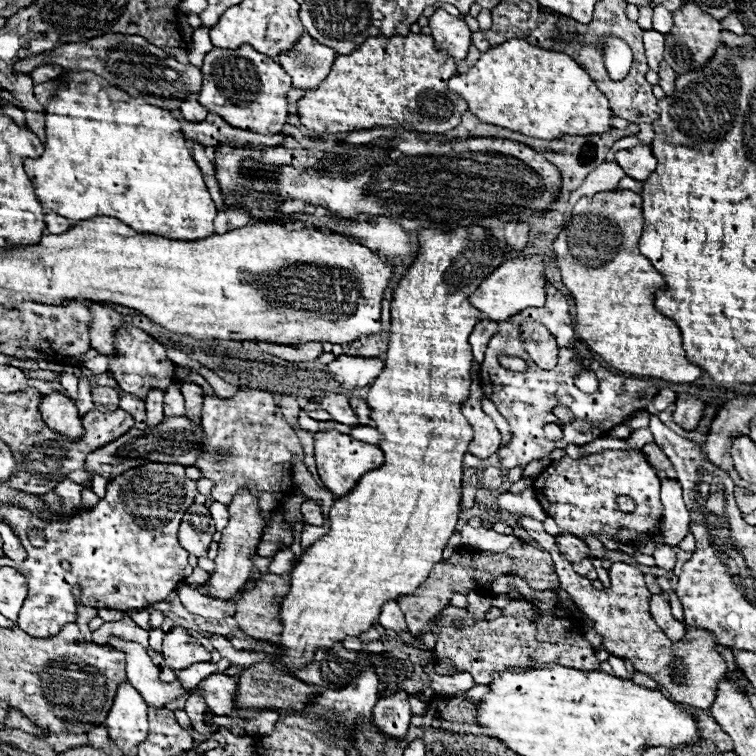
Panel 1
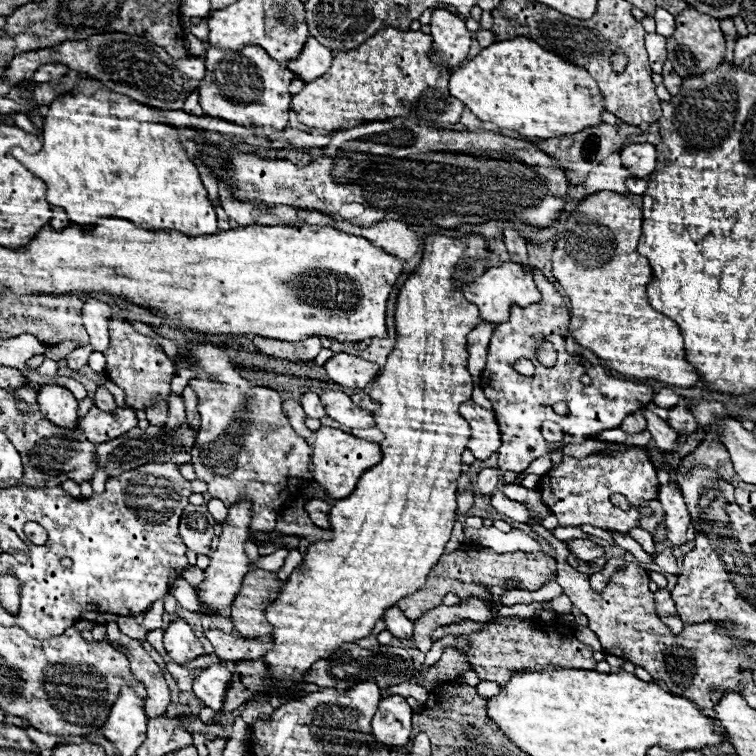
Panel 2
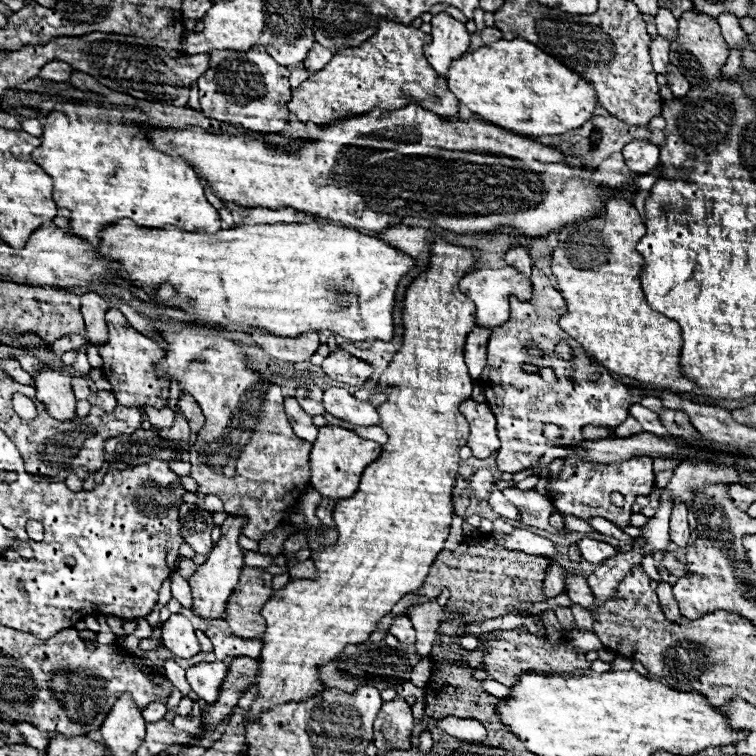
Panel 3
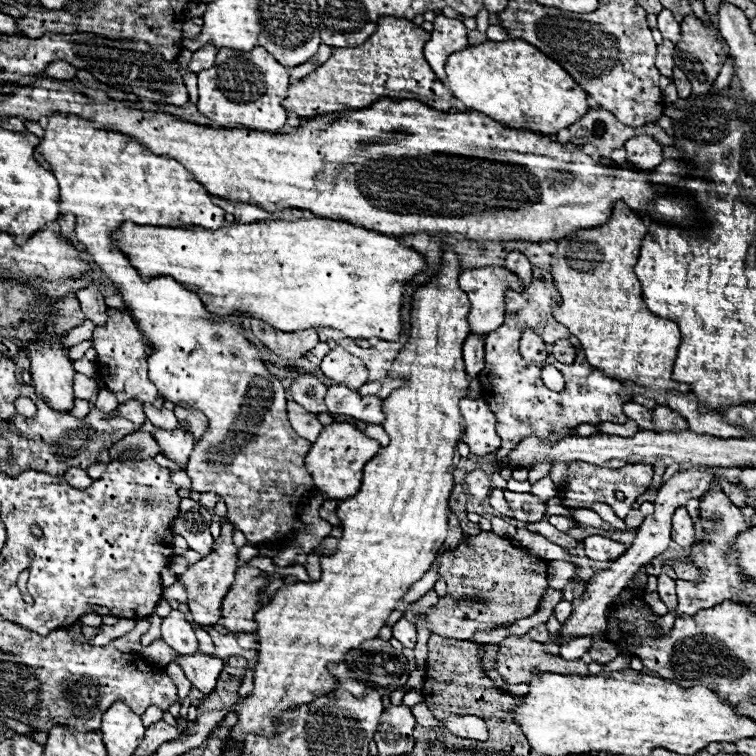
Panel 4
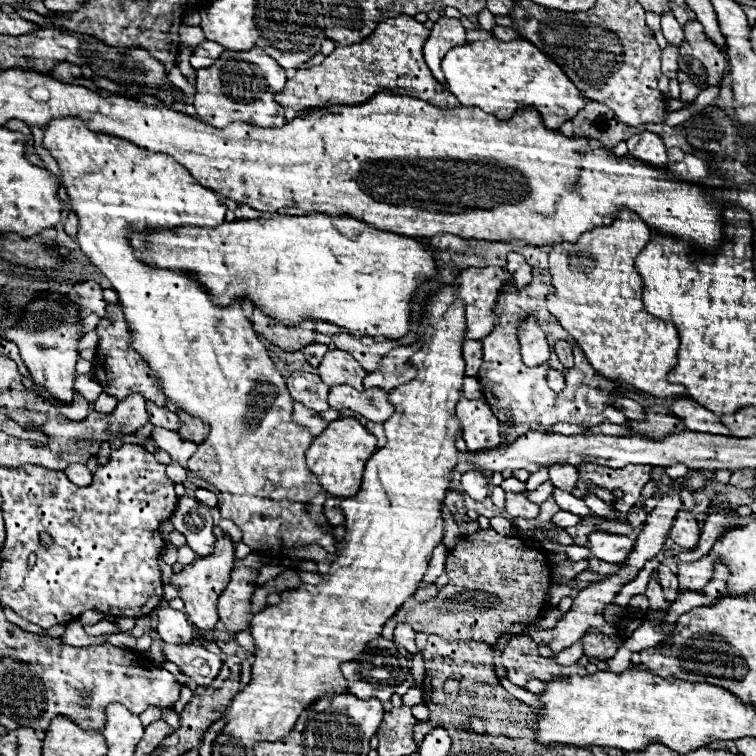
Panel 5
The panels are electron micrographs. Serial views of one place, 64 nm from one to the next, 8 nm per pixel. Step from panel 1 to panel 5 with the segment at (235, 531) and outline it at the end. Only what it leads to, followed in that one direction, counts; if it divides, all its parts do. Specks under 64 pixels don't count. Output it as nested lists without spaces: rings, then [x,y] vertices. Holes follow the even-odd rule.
[[[226,534],[224,538],[218,538],[218,540],[216,540],[216,546],[214,546],[212,556],[196,558],[192,564],[186,564],[180,574],[172,574],[168,586],[174,586],[174,588],[178,590],[180,598],[184,600],[186,614],[188,614],[190,622],[192,622],[198,630],[210,632],[210,630],[214,630],[214,626],[218,624],[216,600],[218,600],[222,588],[226,588],[226,584],[228,584],[228,580],[230,580],[232,568],[234,568],[234,544],[232,544],[230,536]]]

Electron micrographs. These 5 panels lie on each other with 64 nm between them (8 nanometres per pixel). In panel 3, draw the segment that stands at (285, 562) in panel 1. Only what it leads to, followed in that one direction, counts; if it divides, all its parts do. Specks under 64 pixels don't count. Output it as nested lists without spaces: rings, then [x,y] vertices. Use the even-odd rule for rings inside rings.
[[[244,550],[244,562],[246,566],[260,566],[260,568],[266,568],[270,564],[274,564],[274,558],[272,556],[264,556],[260,552],[250,552],[250,550]]]

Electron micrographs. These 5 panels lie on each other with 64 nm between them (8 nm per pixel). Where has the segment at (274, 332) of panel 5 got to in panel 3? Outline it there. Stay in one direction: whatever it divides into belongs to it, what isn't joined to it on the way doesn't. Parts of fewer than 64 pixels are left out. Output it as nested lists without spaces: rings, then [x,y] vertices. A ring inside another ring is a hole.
[[[252,328],[250,332],[252,332],[254,342],[266,354],[270,354],[270,356],[274,356],[278,360],[286,360],[286,362],[304,362],[320,346],[318,332],[306,332],[306,334],[300,334],[300,336],[294,336],[294,338],[276,336],[276,334],[264,332],[260,328]]]

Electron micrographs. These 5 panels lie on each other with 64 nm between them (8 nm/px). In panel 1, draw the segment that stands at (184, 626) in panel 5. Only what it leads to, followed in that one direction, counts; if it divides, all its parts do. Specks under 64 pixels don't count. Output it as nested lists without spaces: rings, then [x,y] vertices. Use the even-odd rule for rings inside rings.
[[[180,626],[172,628],[164,636],[162,656],[172,670],[182,670],[182,668],[188,668],[190,664],[210,660],[210,652]]]

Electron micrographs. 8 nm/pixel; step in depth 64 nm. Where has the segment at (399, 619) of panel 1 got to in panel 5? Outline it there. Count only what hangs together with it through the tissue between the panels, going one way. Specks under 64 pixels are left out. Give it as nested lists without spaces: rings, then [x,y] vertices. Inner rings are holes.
[[[398,624],[396,628],[394,628],[394,642],[396,644],[400,644],[402,648],[406,648],[410,654],[416,654],[418,652],[418,648],[416,648],[416,644],[414,644],[414,632],[412,632],[412,628],[408,626],[408,624]]]

